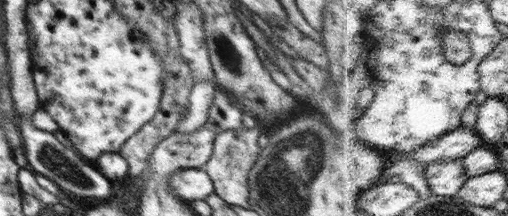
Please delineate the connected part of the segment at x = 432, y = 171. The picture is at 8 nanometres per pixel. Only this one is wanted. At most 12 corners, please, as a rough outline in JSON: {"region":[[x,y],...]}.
{"region":[[465,158],[427,167],[433,193],[458,196],[470,179]]}

